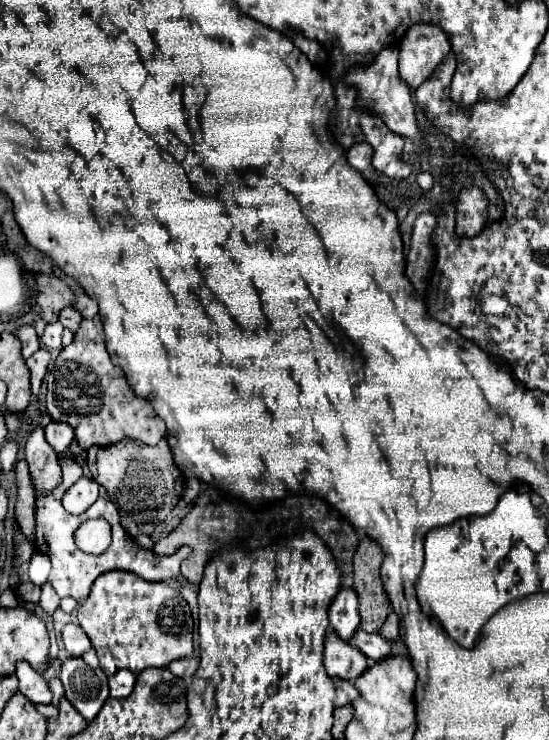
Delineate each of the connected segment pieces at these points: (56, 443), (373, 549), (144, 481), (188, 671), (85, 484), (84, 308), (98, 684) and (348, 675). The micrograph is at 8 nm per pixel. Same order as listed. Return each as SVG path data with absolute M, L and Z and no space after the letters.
M50 422L46 426L46 440L54 448L54 452L62 454L74 440L74 430L66 422Z
M364 536L358 542L354 554L354 590L360 598L360 630L364 632L378 632L392 610L380 578L382 558L382 550L372 538Z
M122 440L122 442L116 442L114 446L110 448L100 448L100 446L94 446L88 450L88 470L92 474L92 478L106 488L110 500L118 506L118 512L120 512L120 518L122 518L122 528L130 534L130 536L138 536L138 534L152 534L154 528L170 514L170 510L178 504L178 500L182 498L182 490L184 490L184 476L182 472L176 468L174 460L172 460L172 454L166 446L166 440L164 440L164 446L158 444L156 448L148 448L144 444L138 444L138 442L128 442L128 440Z
M188 656L188 658L178 658L178 660L170 662L168 670L170 670L170 672L172 672L174 676L182 678L182 680L190 680L190 678L194 676L194 672L198 670L198 658L196 658L196 656Z
M90 476L80 478L70 490L66 490L66 494L62 498L64 508L70 514L82 514L82 512L86 512L98 500L98 496L100 496L98 488L100 486Z
M82 294L82 296L76 296L76 302L74 302L74 308L84 316L84 318L92 318L98 314L99 308L94 298Z
M68 658L62 664L60 680L66 700L92 722L108 698L108 678L102 668L94 670L82 658Z
M328 630L324 648L324 666L332 678L354 682L368 668L368 658L350 642L344 642L342 638L338 638L338 634Z

